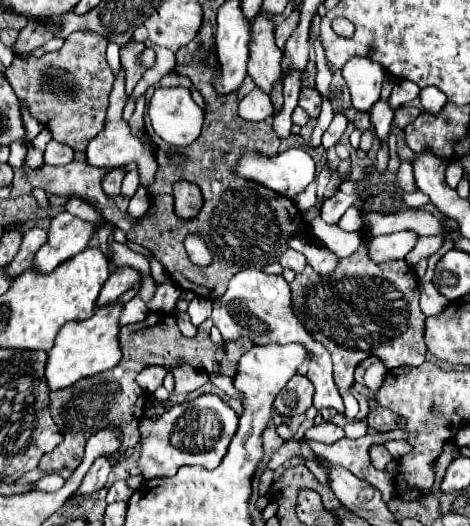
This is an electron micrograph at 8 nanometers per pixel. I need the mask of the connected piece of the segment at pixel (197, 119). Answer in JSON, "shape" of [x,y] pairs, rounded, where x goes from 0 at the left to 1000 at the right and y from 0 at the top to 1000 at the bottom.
{"shape":[[[394,165],[330,169],[313,215],[330,253],[368,279],[398,279],[411,272],[432,241],[436,211],[411,192]]]}

